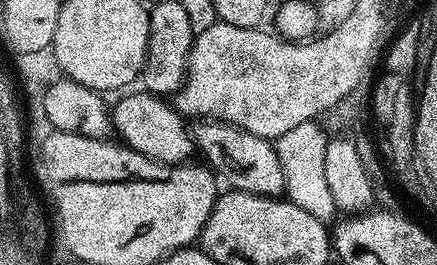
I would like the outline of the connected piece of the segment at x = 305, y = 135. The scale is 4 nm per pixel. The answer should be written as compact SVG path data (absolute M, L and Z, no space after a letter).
M310 120L301 122L301 126L293 126L293 130L281 134L273 143L277 158L281 162L286 199L292 204L301 206L301 210L306 210L308 214L313 214L313 218L331 222L336 219L337 209L333 196L329 194L328 183L325 182L325 146L329 136L317 125L318 123Z

